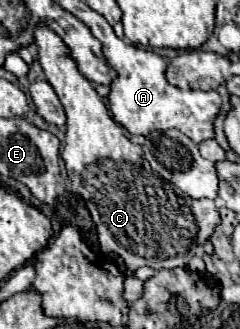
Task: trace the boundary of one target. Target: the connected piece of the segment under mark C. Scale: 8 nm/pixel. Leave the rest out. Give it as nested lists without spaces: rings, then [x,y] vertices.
[[[38,26],[34,32],[34,40],[38,46],[40,54],[40,64],[46,72],[46,80],[52,84],[54,92],[58,94],[66,116],[68,116],[68,130],[66,130],[66,146],[62,152],[62,158],[66,162],[68,178],[72,184],[72,192],[78,194],[96,226],[96,234],[100,240],[100,248],[104,252],[116,252],[124,264],[128,266],[128,272],[134,272],[140,266],[148,266],[152,270],[162,270],[162,268],[178,268],[178,266],[188,266],[192,254],[192,248],[198,244],[204,244],[212,236],[216,226],[221,222],[220,215],[215,206],[214,200],[188,200],[188,208],[184,210],[174,210],[172,204],[168,202],[166,192],[162,190],[162,178],[148,168],[144,170],[144,160],[142,160],[142,148],[138,144],[132,144],[126,138],[124,128],[114,122],[110,116],[104,98],[94,90],[92,82],[88,82],[76,68],[74,60],[68,56],[70,50],[62,42],[60,36],[56,36],[52,30],[46,26]]]

